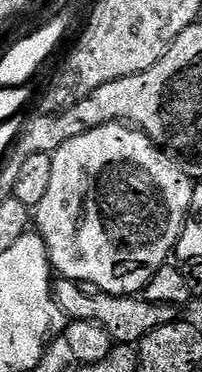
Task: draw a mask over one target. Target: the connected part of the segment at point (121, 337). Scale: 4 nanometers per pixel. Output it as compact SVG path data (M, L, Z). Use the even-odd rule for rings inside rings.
M57 280L54 285L54 296L65 318L98 323L102 327L106 327L106 331L110 331L113 342L122 345L135 346L143 337L150 335L150 331L168 325L178 317L178 309L175 305L150 303L140 295L131 297L110 295L106 291L94 287L94 283L85 281Z

